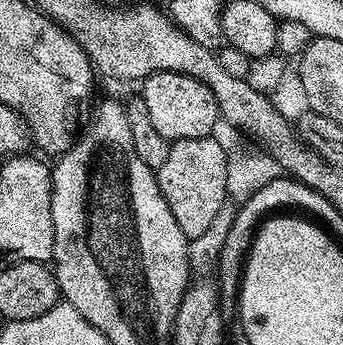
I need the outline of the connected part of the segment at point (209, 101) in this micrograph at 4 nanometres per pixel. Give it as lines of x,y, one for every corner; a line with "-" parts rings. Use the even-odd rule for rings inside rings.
165,71
152,73
141,80
140,87
140,97
144,105
148,105
152,125
160,132
160,137
173,141
215,134
214,126
220,123
218,106
216,97
212,97
212,89
208,89
204,81
196,81
196,77
188,77
184,73

